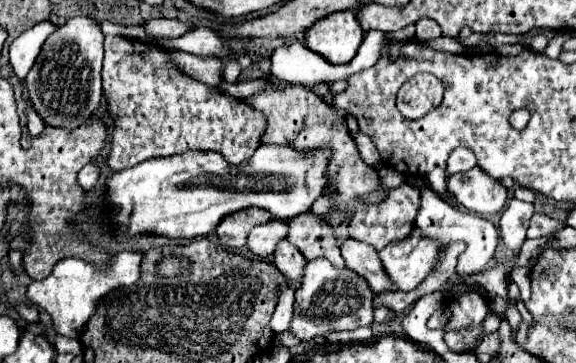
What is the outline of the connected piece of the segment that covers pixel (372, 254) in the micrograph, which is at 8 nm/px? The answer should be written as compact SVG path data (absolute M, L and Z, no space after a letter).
M347 238L341 244L341 254L343 254L347 268L353 270L355 274L363 276L367 280L367 284L371 286L371 290L375 290L375 292L395 290L391 286L391 282L387 282L387 276L383 274L383 266L379 266L379 256L377 256L375 248L367 246L359 240Z

